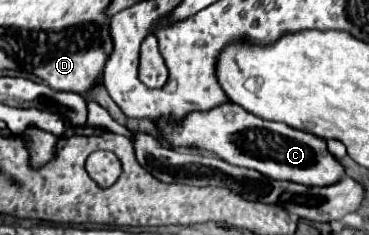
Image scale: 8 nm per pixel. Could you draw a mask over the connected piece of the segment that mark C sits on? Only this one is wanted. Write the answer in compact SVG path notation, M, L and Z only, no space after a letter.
M231 102L207 112L193 112L185 116L179 126L163 124L163 136L175 146L197 146L203 152L217 154L229 164L263 172L273 180L295 180L309 186L329 186L345 176L345 166L327 150L323 138L295 130L287 124L261 120Z

